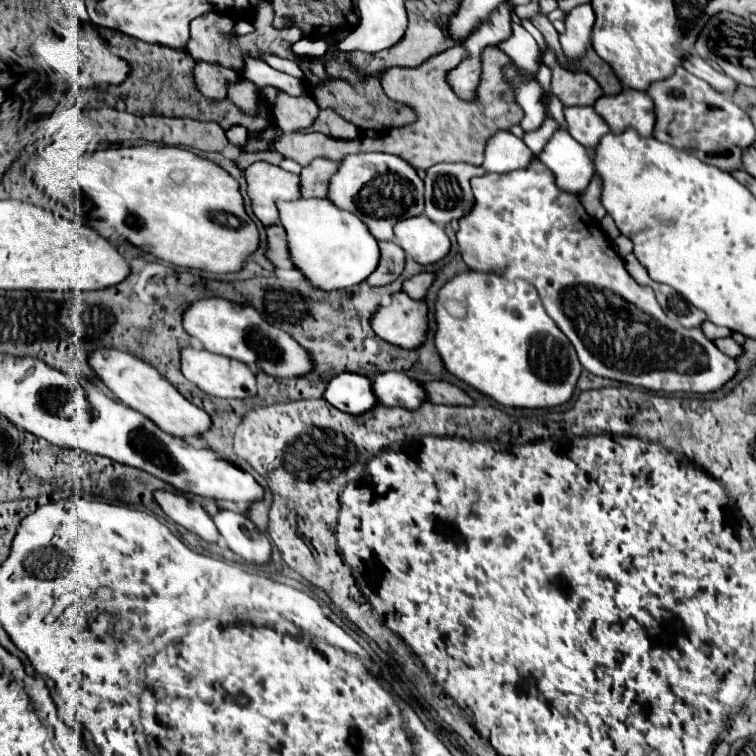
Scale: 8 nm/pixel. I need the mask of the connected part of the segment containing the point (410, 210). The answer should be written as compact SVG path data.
M350 154L338 164L336 174L328 182L328 200L356 214L366 224L368 232L376 236L376 240L394 240L392 228L396 222L420 216L424 212L424 182L418 178L416 170L406 160L400 160L394 154Z

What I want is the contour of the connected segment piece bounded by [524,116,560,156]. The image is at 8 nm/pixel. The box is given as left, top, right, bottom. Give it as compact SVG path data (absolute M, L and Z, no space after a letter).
M550 116L550 118L544 120L544 124L542 124L538 130L524 134L524 142L526 142L526 144L532 148L532 152L538 156L558 128L560 128L560 124Z

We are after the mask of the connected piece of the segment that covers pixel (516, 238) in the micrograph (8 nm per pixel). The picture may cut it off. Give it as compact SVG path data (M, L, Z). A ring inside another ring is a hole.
M536 160L532 168L472 178L470 186L474 194L474 208L468 216L460 218L460 230L456 232L462 260L470 270L486 272L488 268L496 268L510 280L522 278L530 282L550 318L576 348L578 360L588 372L656 392L692 394L718 392L736 376L736 362L720 352L714 342L706 340L700 328L670 324L654 296L654 290L636 284L628 276L624 262L614 252L600 224L586 214L578 196L570 196L568 192L560 192L560 188L556 188L552 172L548 172L540 160Z

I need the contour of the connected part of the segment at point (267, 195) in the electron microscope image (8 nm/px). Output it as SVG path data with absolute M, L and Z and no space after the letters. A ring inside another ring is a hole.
M254 162L244 170L248 182L248 198L254 216L264 224L278 224L276 200L296 200L296 174L290 174L268 162Z

